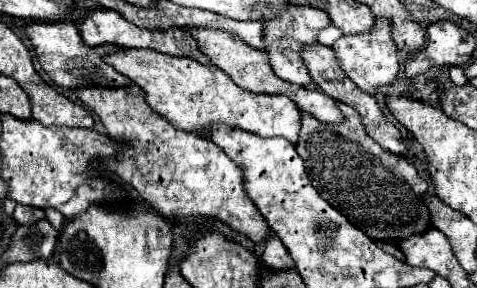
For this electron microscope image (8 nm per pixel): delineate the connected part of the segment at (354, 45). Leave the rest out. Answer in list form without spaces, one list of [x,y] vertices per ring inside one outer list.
[[[375,19],[375,31],[367,35],[343,35],[333,43],[333,49],[339,57],[339,63],[351,77],[351,81],[365,93],[375,95],[381,87],[389,87],[399,77],[399,59],[397,59],[397,45],[391,37],[391,21]]]

